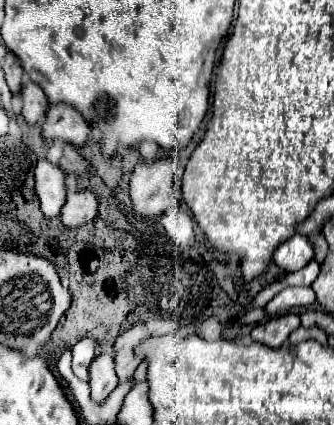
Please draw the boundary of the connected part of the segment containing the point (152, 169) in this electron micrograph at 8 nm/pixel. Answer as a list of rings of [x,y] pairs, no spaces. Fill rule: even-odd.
[[[160,158],[134,168],[130,176],[130,200],[136,214],[158,218],[168,208],[178,206],[178,198],[172,190],[172,164],[172,158]]]

